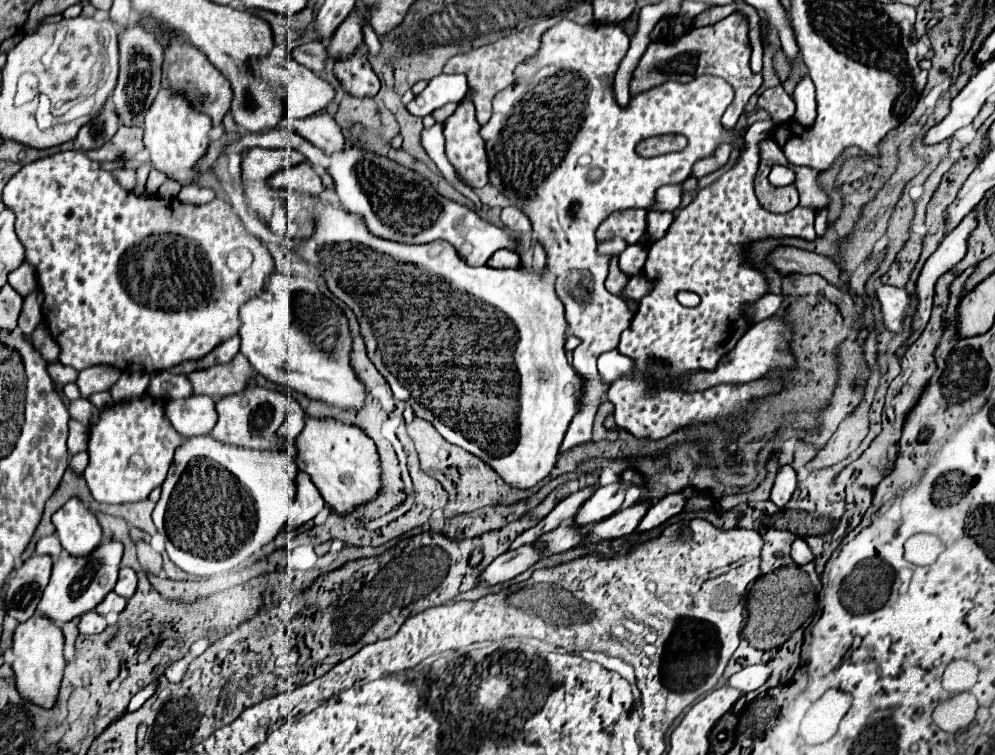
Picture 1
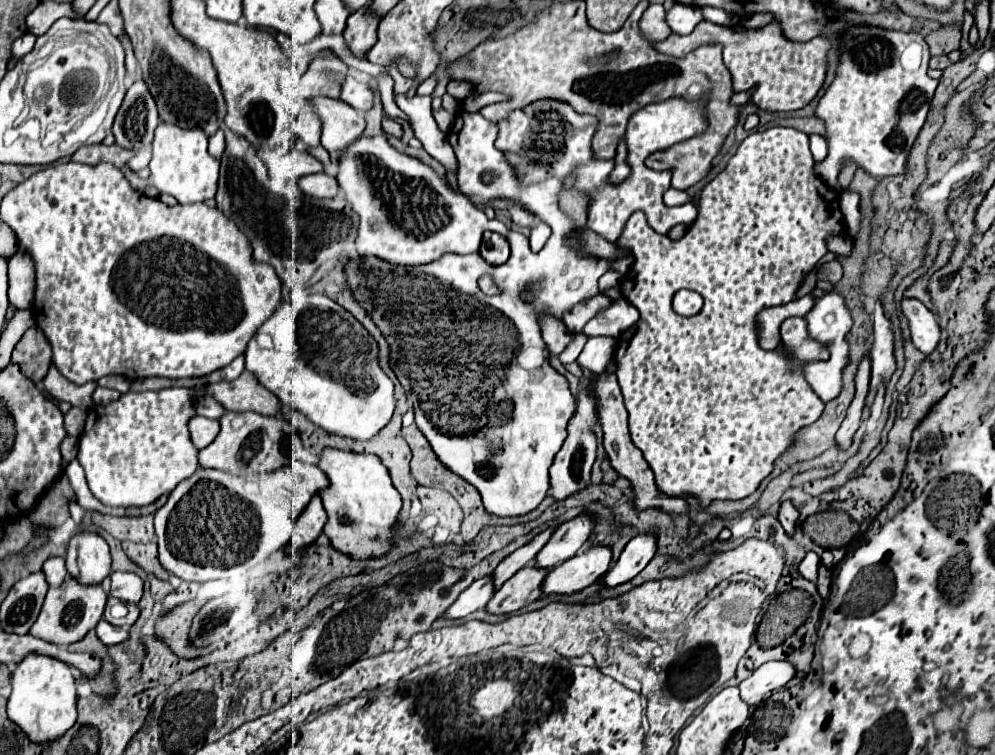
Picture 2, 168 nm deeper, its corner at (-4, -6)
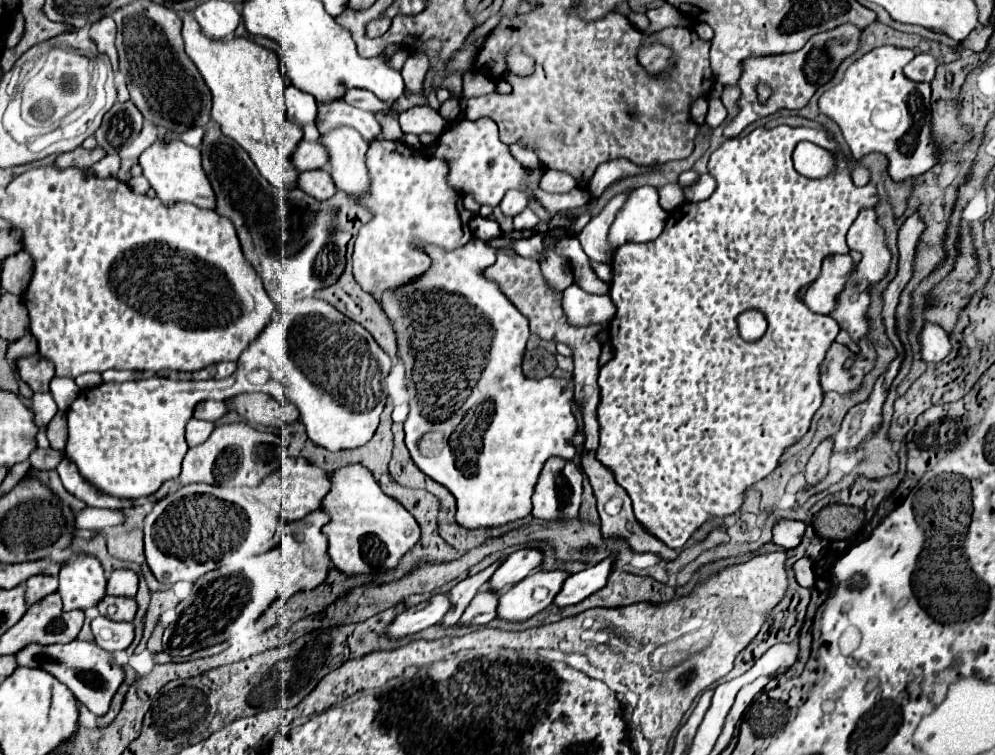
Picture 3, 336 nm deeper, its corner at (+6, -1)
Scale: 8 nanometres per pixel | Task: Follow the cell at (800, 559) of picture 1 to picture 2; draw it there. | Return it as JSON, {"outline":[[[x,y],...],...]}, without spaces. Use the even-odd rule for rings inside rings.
{"outline":[[[808,552],[808,554],[804,556],[804,560],[798,564],[798,570],[800,570],[800,574],[802,574],[806,580],[816,582],[816,578],[818,578],[818,564],[820,564],[820,558],[816,556],[816,552]]]}

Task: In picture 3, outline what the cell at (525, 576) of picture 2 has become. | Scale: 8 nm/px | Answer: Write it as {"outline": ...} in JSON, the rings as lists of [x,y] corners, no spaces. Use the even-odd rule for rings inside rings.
{"outline":[[[480,589],[456,625],[488,625],[496,617],[496,601],[498,593],[484,593],[484,589]]]}

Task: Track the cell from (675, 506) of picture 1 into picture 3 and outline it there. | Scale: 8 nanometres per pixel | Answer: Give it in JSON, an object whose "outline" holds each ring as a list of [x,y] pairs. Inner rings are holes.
{"outline":[[[608,557],[594,567],[588,567],[580,573],[570,575],[562,583],[562,589],[558,591],[558,595],[554,597],[554,605],[560,607],[560,609],[570,607],[570,605],[576,605],[576,603],[584,601],[594,591],[602,589],[604,581],[608,579],[608,573],[612,571],[612,563],[614,563],[614,557]]]}

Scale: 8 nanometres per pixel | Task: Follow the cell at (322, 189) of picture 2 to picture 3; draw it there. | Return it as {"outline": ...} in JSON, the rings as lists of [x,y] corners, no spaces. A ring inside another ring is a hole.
{"outline":[[[316,169],[316,171],[300,173],[298,187],[304,193],[308,193],[312,197],[318,197],[318,199],[328,199],[328,197],[332,197],[338,191],[328,169]]]}

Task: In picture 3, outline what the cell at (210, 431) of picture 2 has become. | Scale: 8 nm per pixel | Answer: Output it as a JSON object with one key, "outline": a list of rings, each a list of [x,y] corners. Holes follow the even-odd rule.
{"outline":[[[190,419],[186,425],[186,443],[188,447],[196,447],[200,443],[204,443],[210,433],[214,431],[214,423],[210,421],[202,421],[202,419]]]}

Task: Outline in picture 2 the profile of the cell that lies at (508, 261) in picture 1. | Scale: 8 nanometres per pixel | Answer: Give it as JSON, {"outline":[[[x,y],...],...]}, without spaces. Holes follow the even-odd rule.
{"outline":[[[486,232],[484,234],[484,240],[482,240],[482,250],[480,250],[480,256],[492,264],[492,266],[500,266],[508,260],[510,256],[510,250],[508,250],[508,242],[496,234],[496,232]]]}

